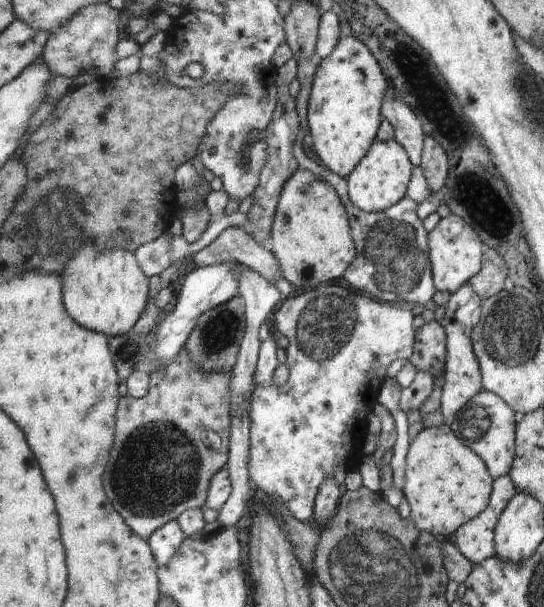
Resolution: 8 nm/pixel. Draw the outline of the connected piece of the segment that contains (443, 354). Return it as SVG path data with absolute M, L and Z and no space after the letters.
M431 320L415 332L415 349L409 361L417 371L429 371L435 379L436 375L443 374L443 369L447 369L447 331L440 322Z

